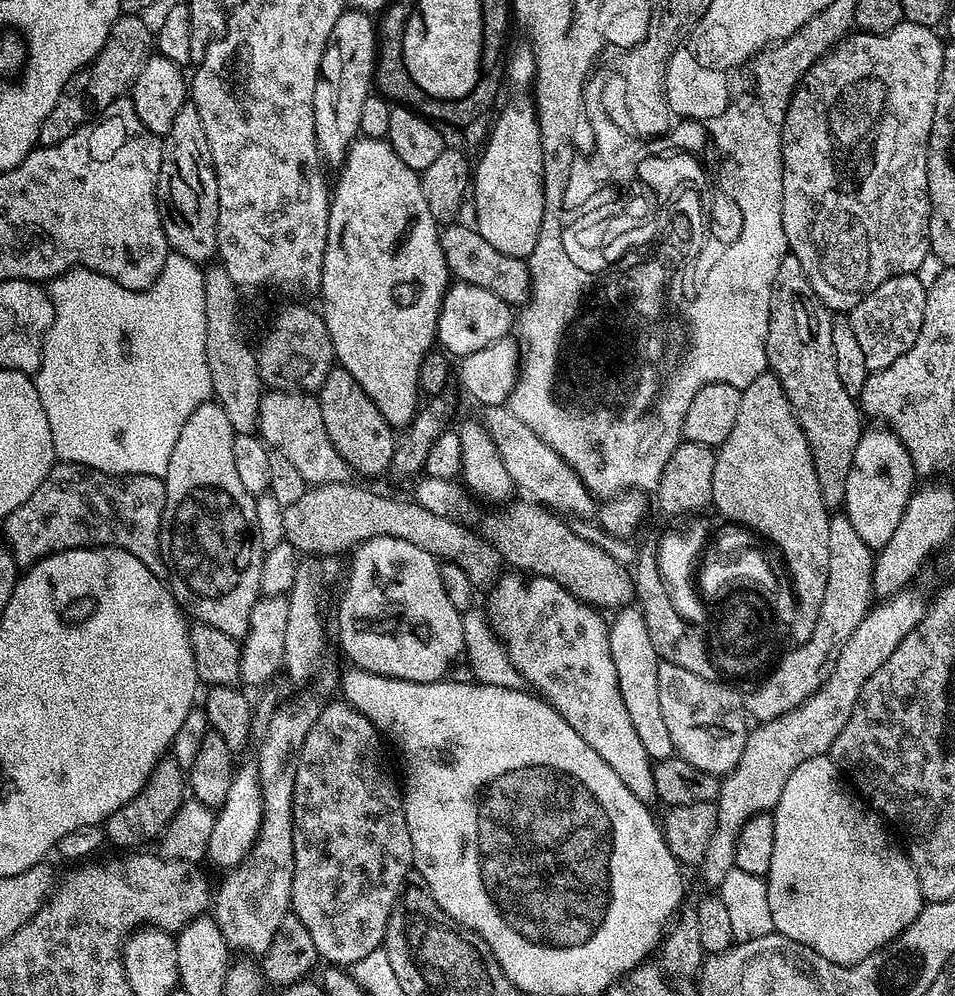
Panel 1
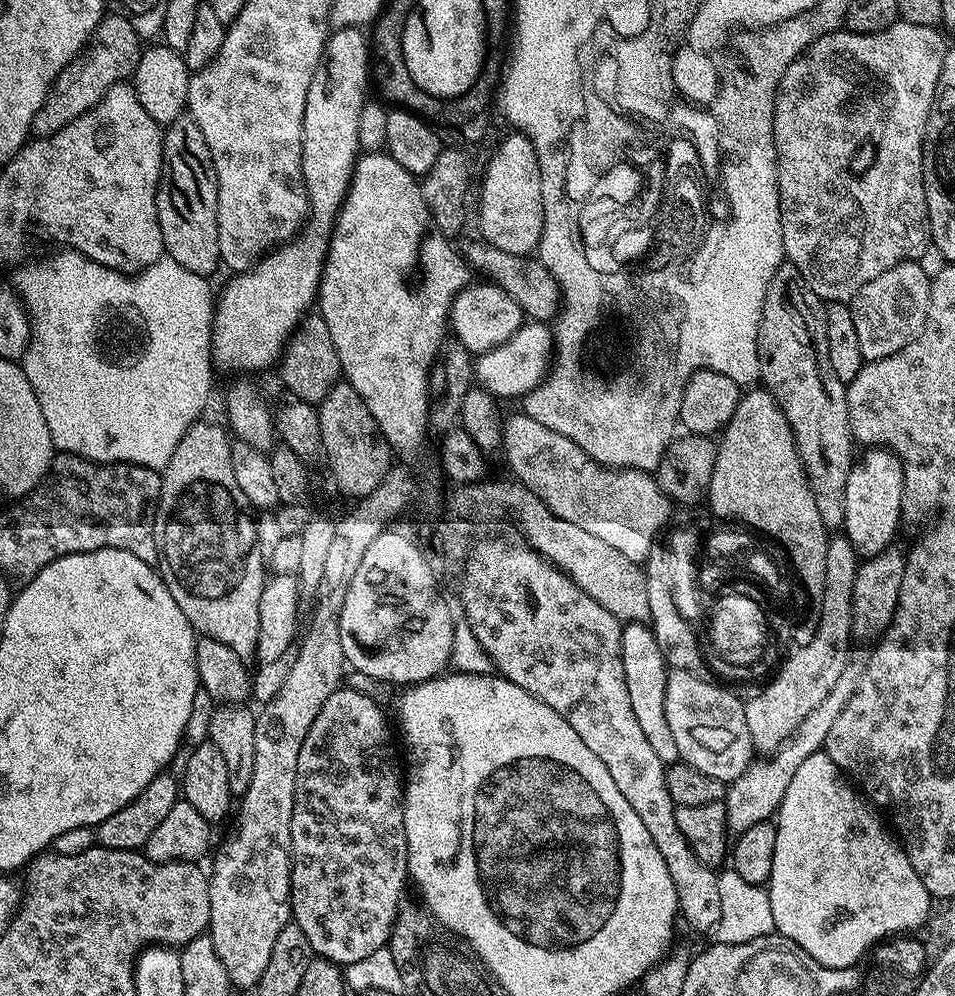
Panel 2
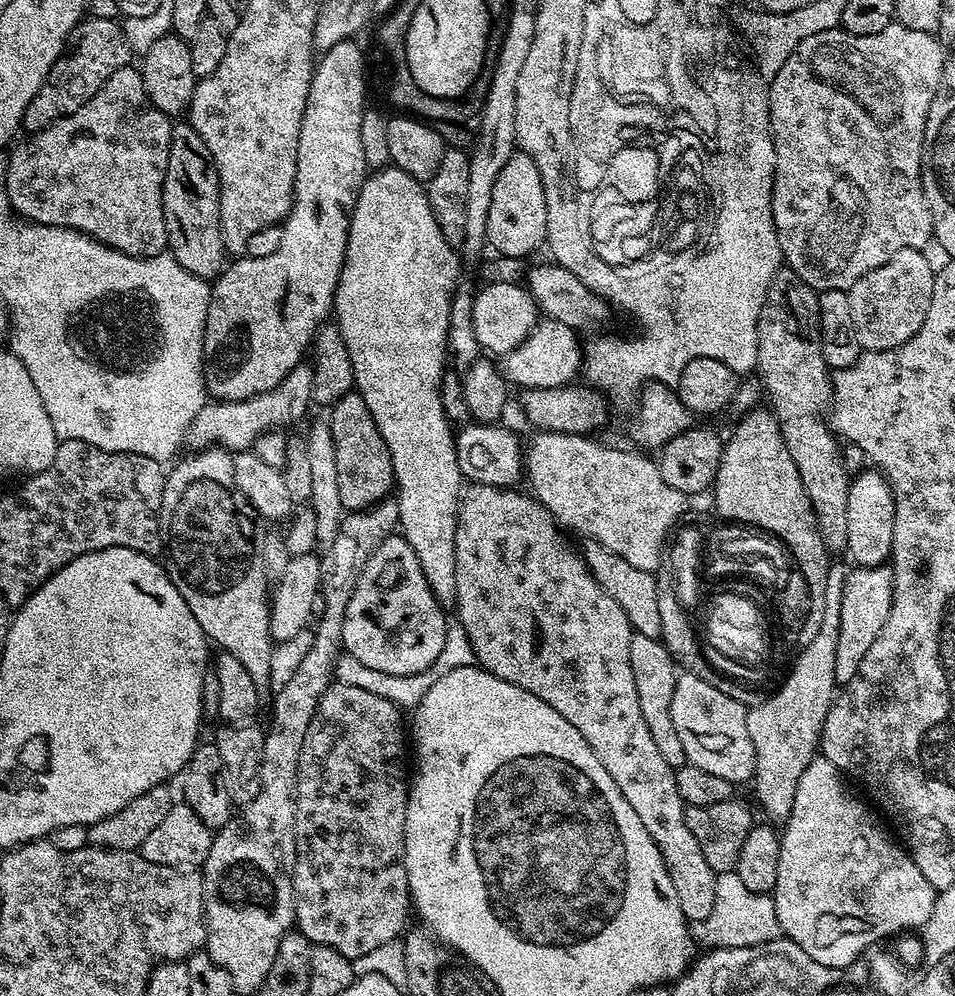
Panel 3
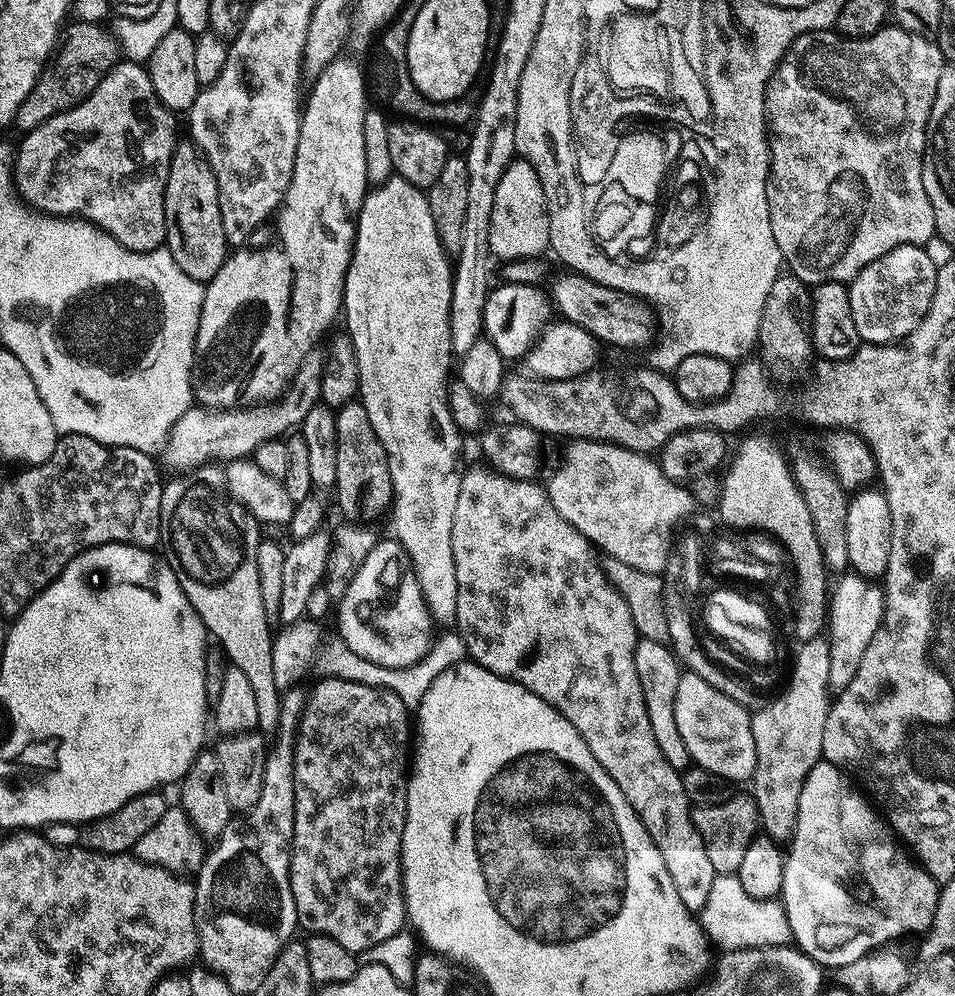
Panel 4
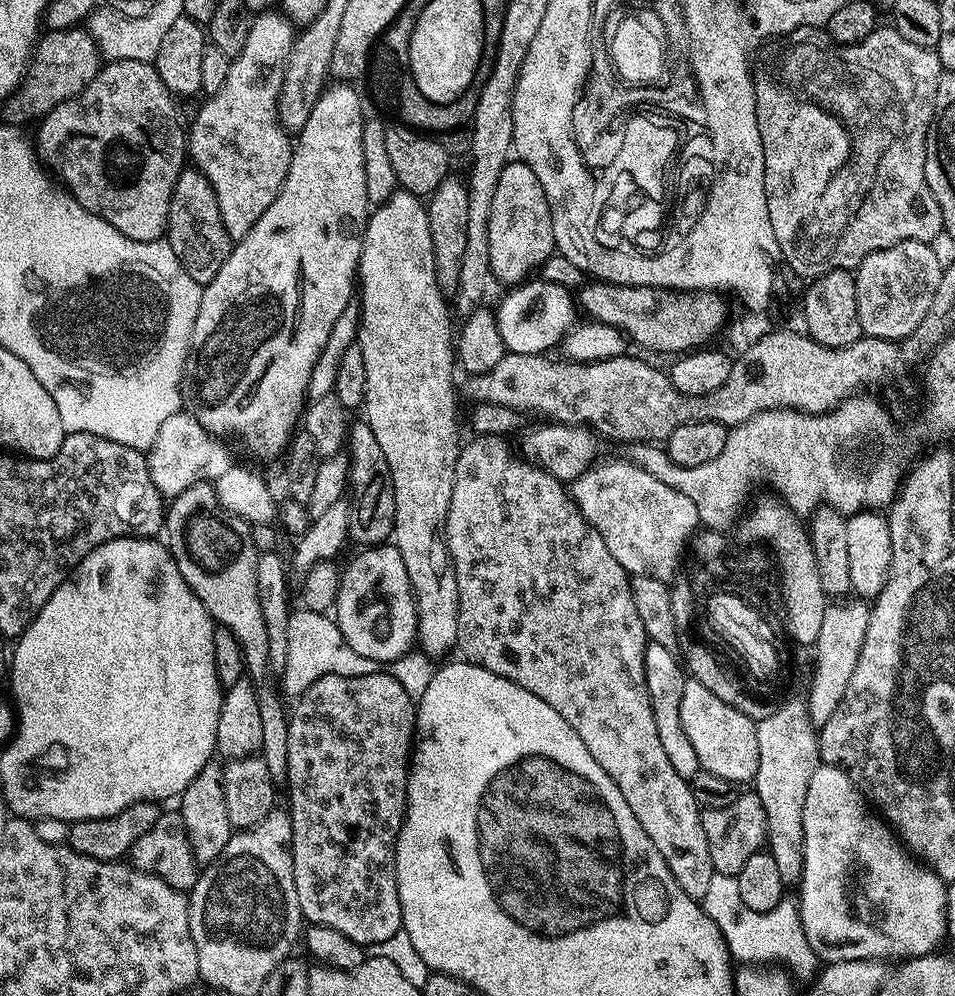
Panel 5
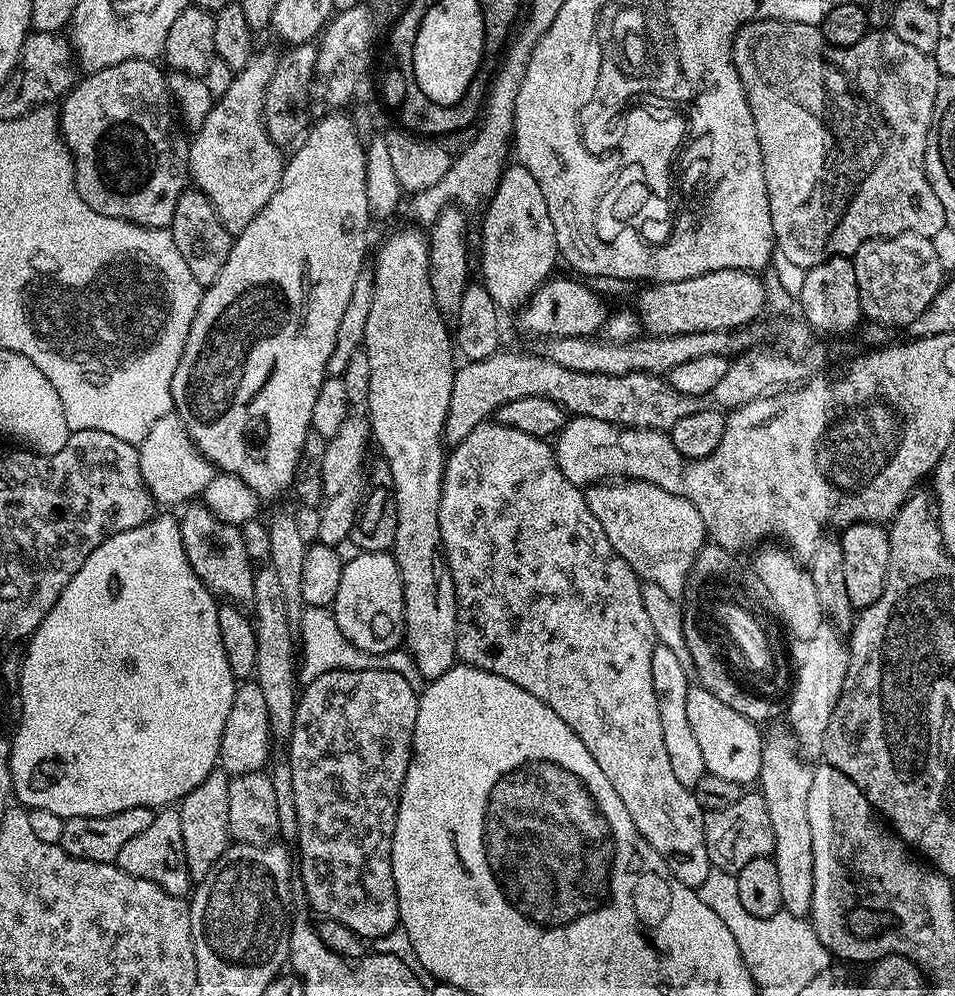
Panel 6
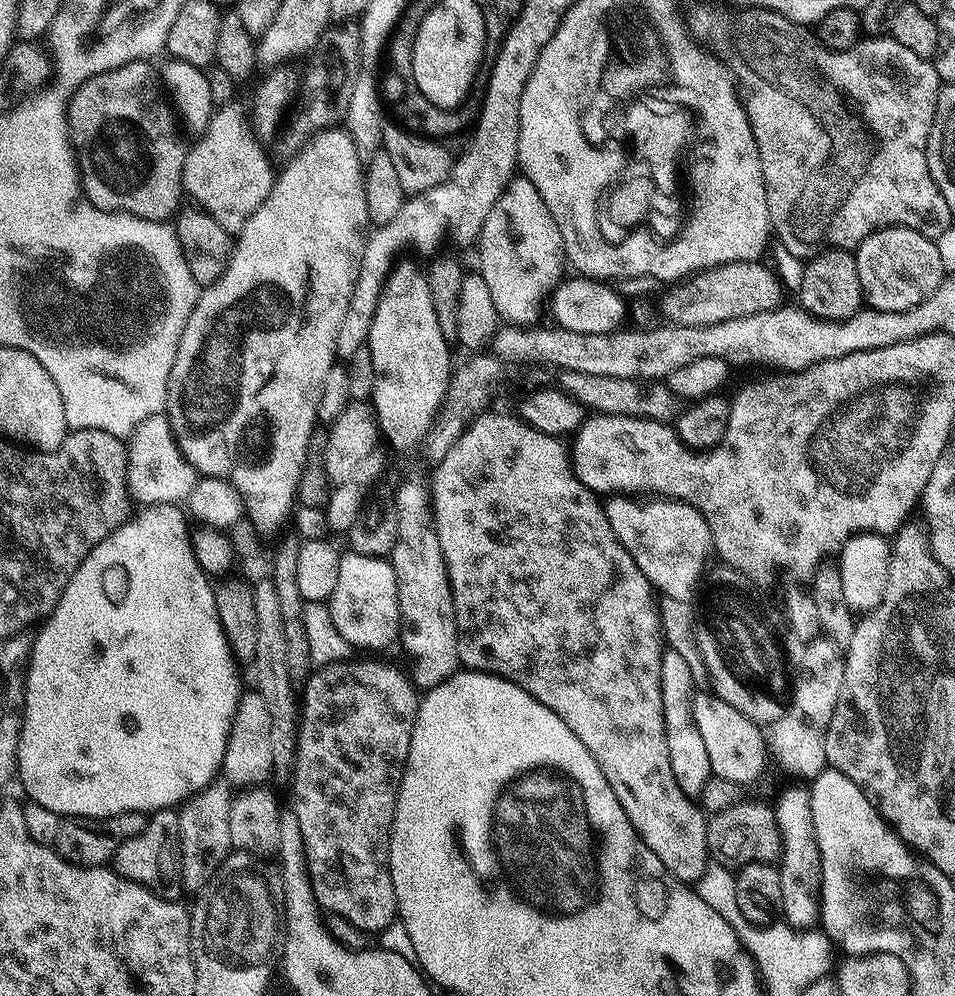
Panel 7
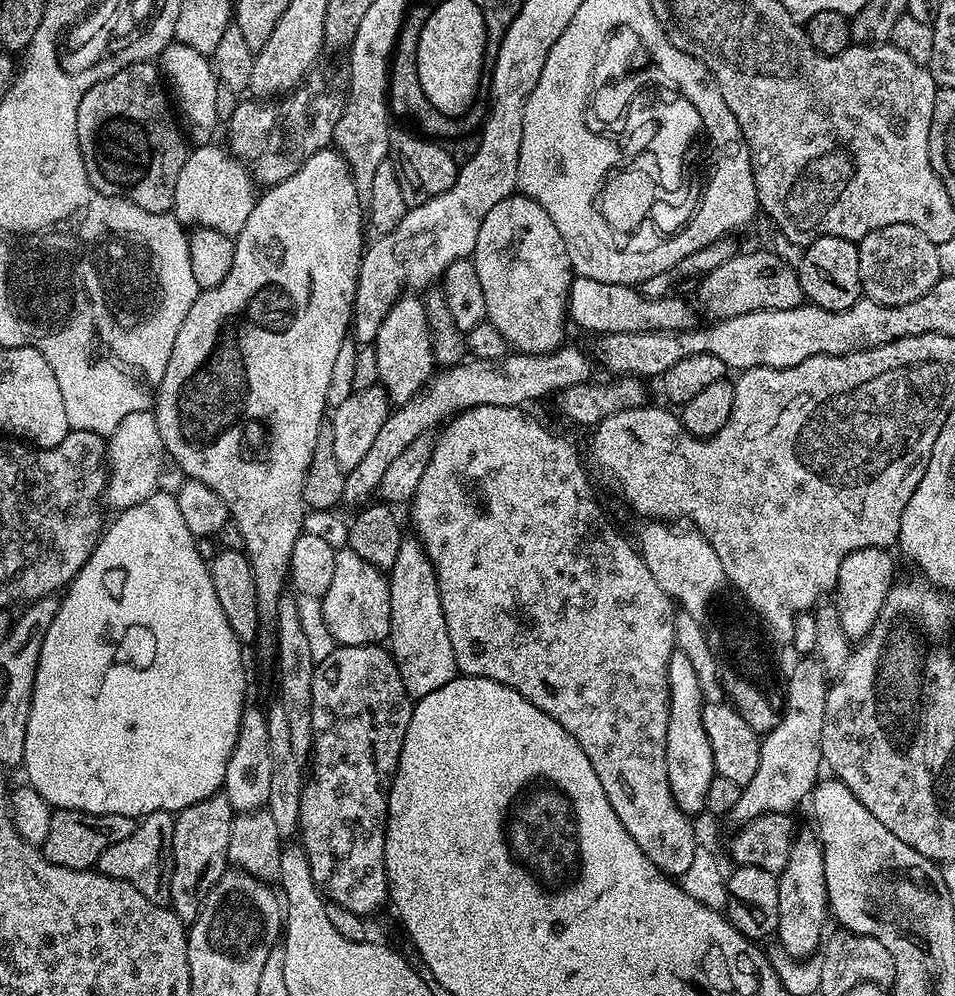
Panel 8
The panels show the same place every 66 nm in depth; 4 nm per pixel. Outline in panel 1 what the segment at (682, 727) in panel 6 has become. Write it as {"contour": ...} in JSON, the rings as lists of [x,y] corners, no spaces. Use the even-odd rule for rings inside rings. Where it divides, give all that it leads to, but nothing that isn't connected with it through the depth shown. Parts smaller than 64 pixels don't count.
{"contour":[[[625,606],[611,617],[608,625],[610,638],[610,658],[614,658],[614,670],[618,674],[618,690],[622,694],[622,703],[626,705],[626,714],[630,714],[630,722],[642,741],[646,754],[653,762],[670,758],[676,750],[674,742],[670,742],[670,730],[666,730],[666,722],[662,718],[662,706],[658,702],[658,666],[662,663],[654,650],[654,642],[650,642],[650,630],[646,630],[646,618],[639,607]]]}

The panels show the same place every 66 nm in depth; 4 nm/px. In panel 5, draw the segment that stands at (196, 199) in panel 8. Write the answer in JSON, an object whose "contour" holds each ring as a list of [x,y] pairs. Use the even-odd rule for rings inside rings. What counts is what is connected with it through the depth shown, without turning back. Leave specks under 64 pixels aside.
{"contour":[[[269,10],[253,15],[252,25],[246,34],[246,46],[242,46],[239,54],[232,57],[230,74],[226,74],[222,90],[203,101],[205,104],[197,110],[192,120],[192,132],[190,128],[186,136],[191,163],[210,182],[214,198],[218,198],[222,226],[226,226],[226,234],[233,242],[243,238],[255,226],[258,218],[270,210],[270,202],[278,198],[290,170],[294,140],[280,123],[278,105],[293,39],[294,25],[283,11]]]}

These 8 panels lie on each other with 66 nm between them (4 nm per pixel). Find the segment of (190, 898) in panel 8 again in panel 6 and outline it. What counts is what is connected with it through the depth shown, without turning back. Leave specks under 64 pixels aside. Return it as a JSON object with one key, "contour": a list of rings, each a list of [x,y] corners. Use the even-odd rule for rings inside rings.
{"contour":[[[214,770],[190,794],[179,801],[178,811],[182,818],[182,846],[186,854],[186,866],[193,881],[208,877],[209,870],[218,858],[230,847],[228,823],[230,822],[229,775],[223,770]]]}

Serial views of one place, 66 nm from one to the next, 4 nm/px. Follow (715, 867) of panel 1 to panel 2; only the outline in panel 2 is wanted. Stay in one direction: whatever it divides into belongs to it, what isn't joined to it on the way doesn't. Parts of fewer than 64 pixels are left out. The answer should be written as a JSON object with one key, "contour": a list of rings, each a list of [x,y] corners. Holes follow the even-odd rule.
{"contour":[[[855,662],[845,664],[838,682],[834,682],[834,690],[830,690],[830,694],[822,698],[818,707],[810,714],[806,714],[806,718],[802,718],[802,726],[798,726],[798,730],[794,730],[790,738],[782,741],[776,752],[771,753],[767,758],[753,759],[741,776],[731,780],[728,784],[728,793],[724,795],[722,801],[728,819],[729,833],[745,832],[750,830],[750,826],[775,817],[780,810],[782,798],[786,794],[786,786],[790,786],[790,778],[794,778],[798,766],[802,766],[802,762],[806,762],[810,754],[823,749],[826,734],[830,734],[830,726],[834,726],[838,714],[846,710],[846,702],[850,702],[854,690],[858,688],[861,671],[859,663],[857,665]]]}

